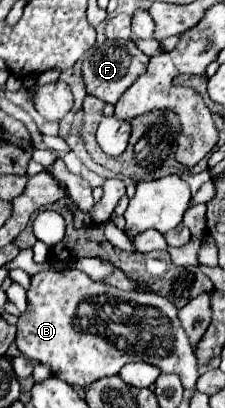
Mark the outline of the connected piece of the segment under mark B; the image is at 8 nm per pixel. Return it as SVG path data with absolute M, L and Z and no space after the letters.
M54 268L42 270L32 276L28 288L28 310L20 314L16 322L16 346L32 362L48 364L52 374L60 376L70 386L88 386L96 380L116 376L120 368L128 362L150 362L162 372L174 372L180 376L184 388L194 390L198 380L196 356L190 346L190 340L178 320L178 308L166 298L140 292L124 292L102 282L94 282L88 274L70 268L58 272Z

